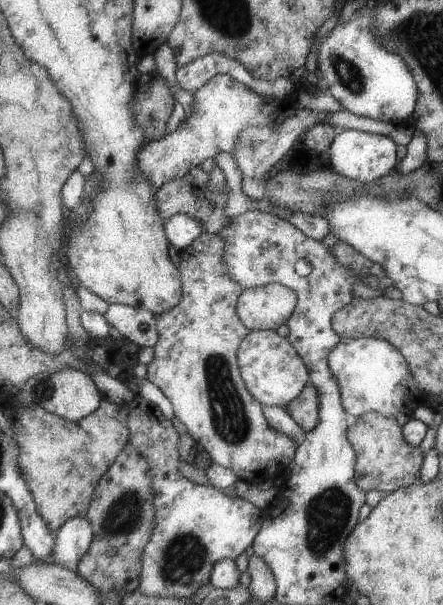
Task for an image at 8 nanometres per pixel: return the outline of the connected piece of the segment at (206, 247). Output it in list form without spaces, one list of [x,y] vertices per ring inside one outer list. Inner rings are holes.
[[[201,233],[179,252],[179,259],[183,295],[171,310],[156,316],[159,339],[152,347],[153,357],[146,365],[146,378],[171,402],[174,416],[186,427],[196,445],[199,444],[207,452],[211,464],[230,469],[239,480],[247,483],[273,479],[277,467],[287,465],[295,457],[297,443],[268,423],[263,406],[241,379],[236,355],[249,329],[241,323],[236,312],[236,302],[239,301],[243,288],[228,275],[224,264],[224,239],[219,234]]]

